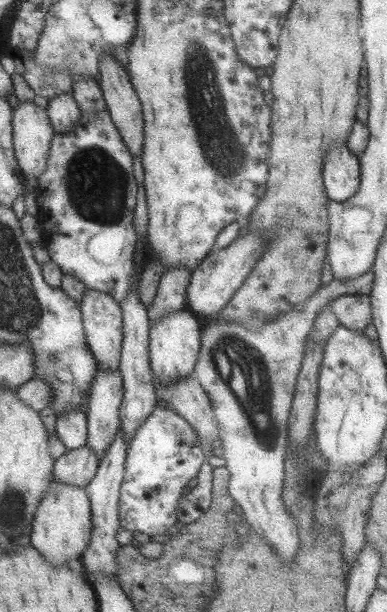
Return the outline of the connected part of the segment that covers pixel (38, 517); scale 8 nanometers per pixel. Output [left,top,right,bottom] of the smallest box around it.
[29,482,92,566]

